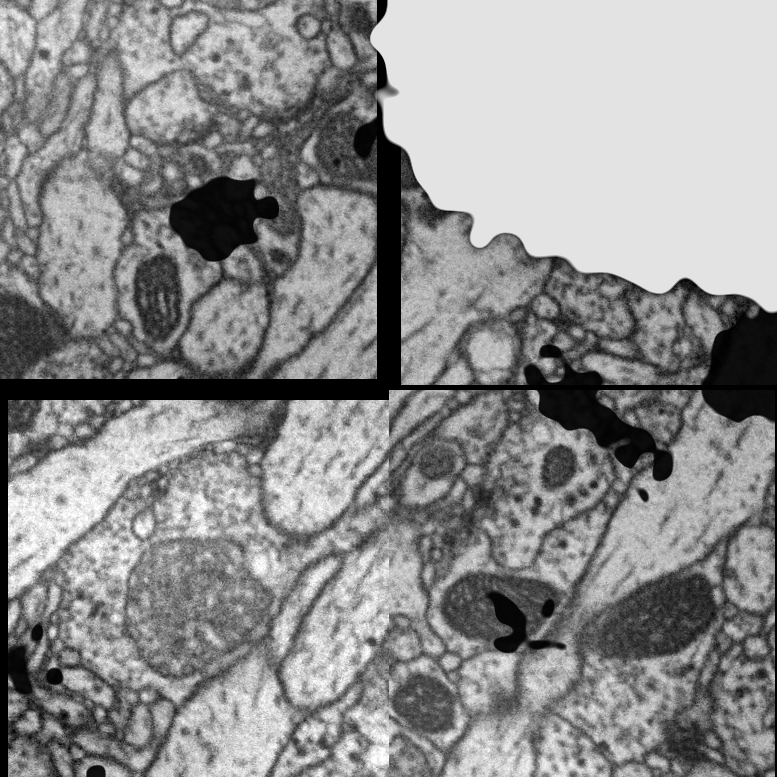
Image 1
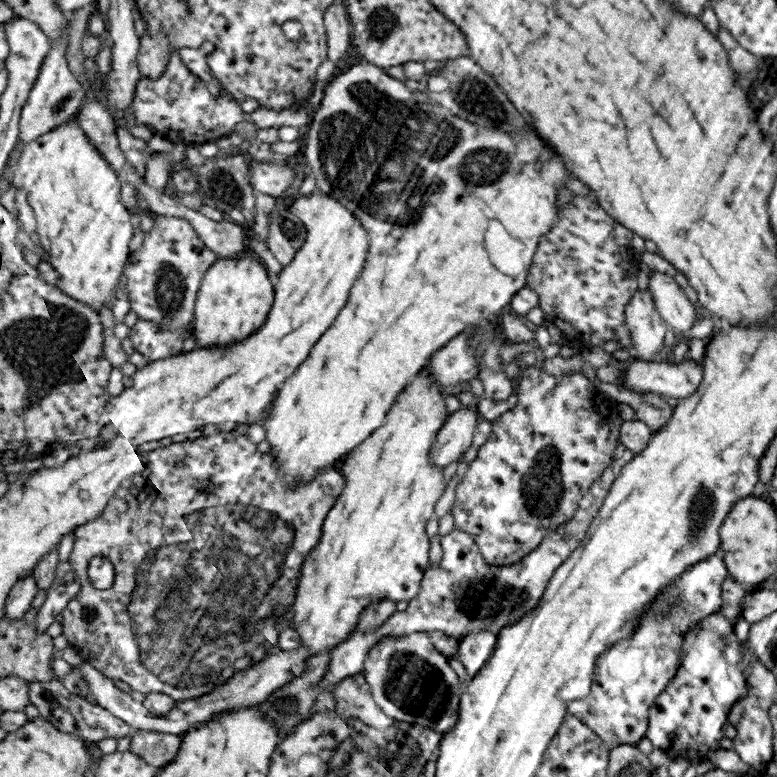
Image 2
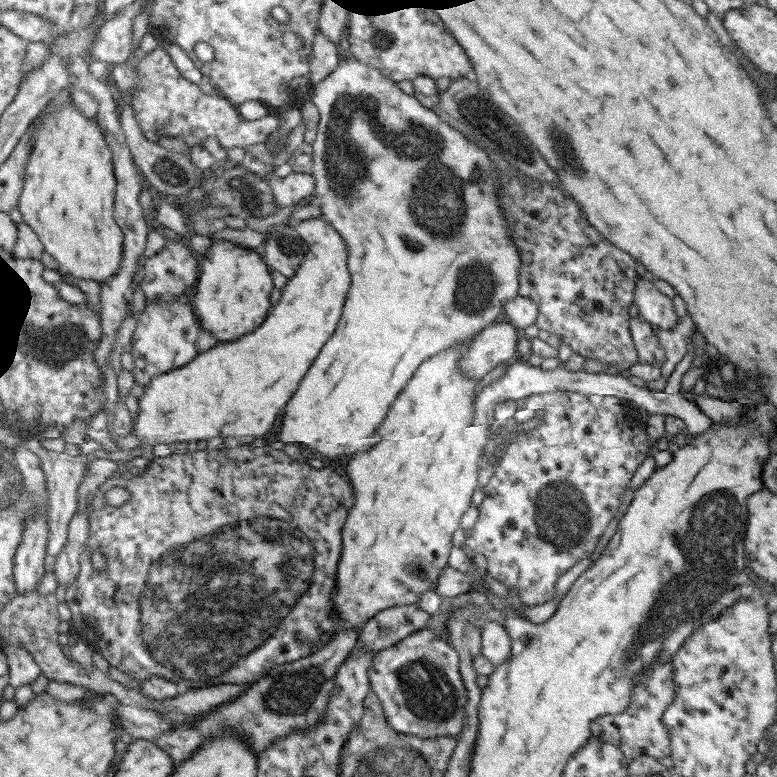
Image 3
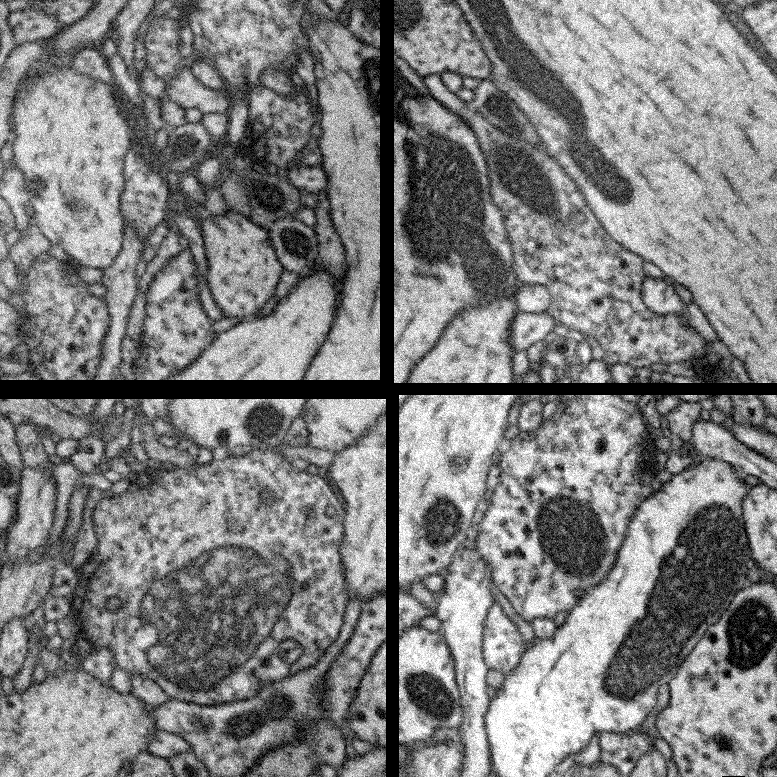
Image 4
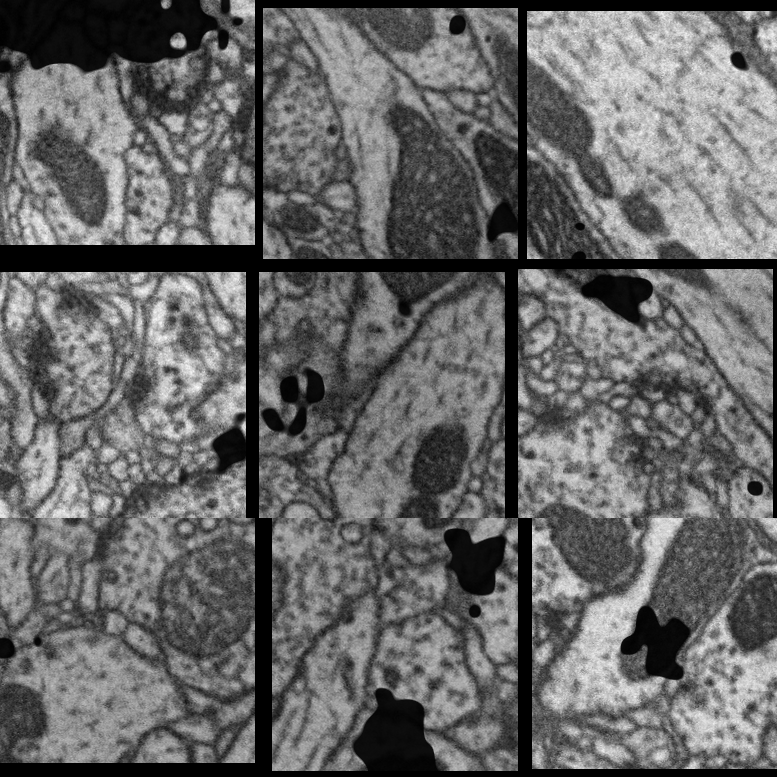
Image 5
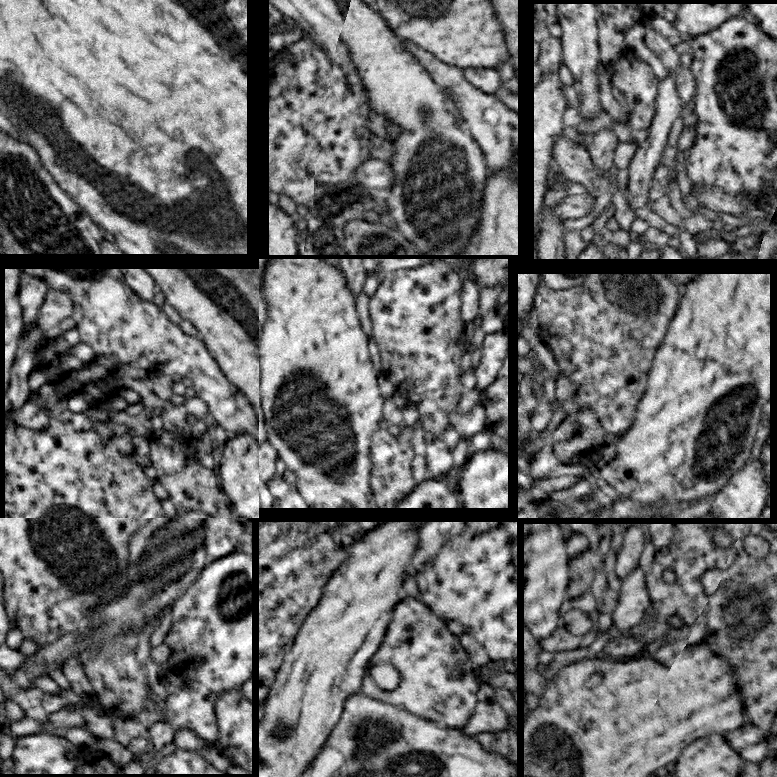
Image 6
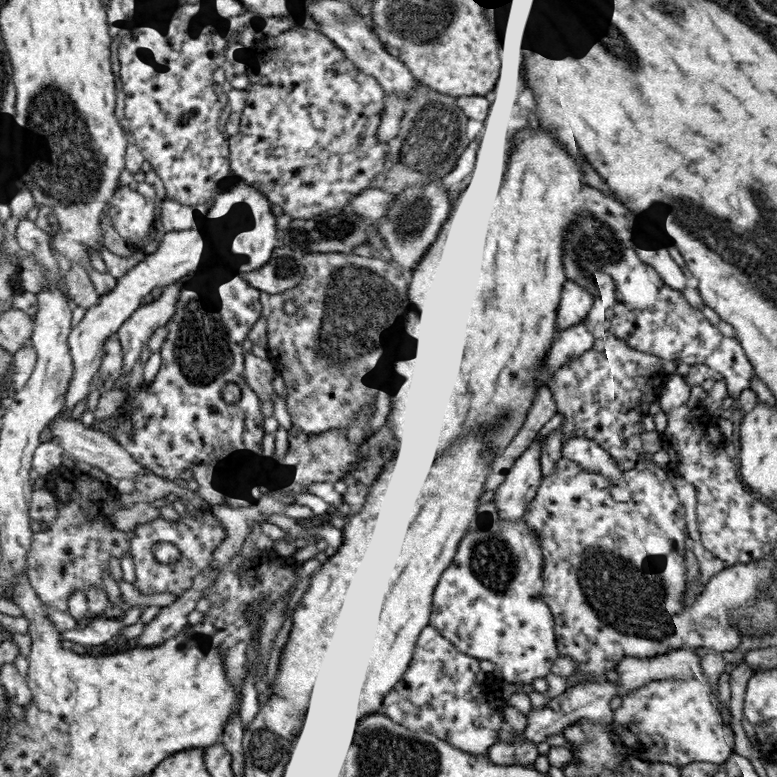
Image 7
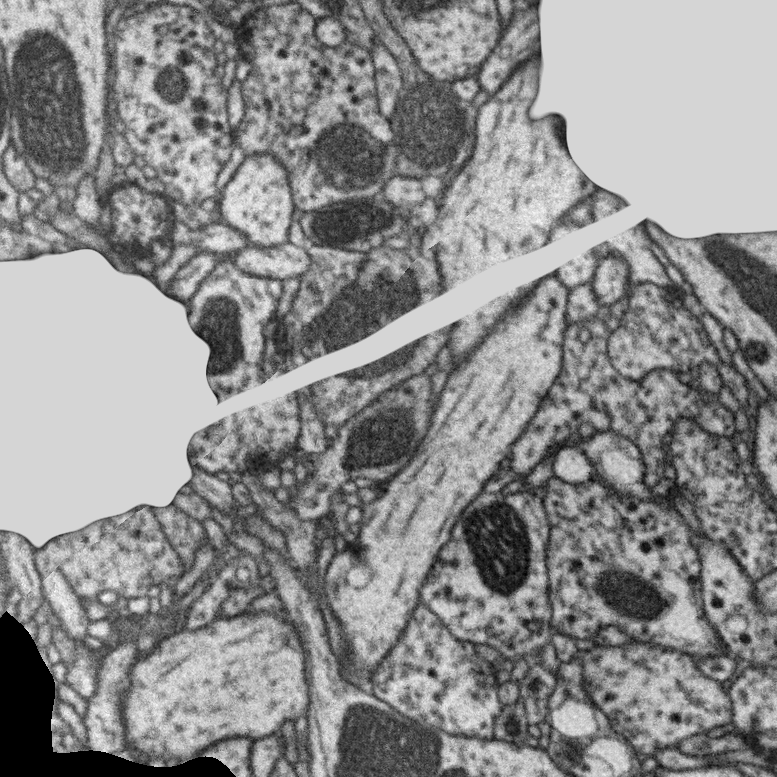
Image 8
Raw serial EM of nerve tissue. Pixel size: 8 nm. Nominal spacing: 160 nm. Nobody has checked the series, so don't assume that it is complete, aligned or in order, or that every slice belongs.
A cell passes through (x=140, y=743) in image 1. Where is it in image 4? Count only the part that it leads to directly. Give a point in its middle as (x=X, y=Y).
(x=191, y=773)

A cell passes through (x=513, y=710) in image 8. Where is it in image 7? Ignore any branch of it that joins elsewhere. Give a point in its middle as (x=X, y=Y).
(x=520, y=752)

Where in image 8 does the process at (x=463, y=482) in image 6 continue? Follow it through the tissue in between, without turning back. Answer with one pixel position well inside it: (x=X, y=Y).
(x=259, y=200)

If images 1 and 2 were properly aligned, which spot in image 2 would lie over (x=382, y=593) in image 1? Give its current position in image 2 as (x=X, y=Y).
(x=367, y=570)

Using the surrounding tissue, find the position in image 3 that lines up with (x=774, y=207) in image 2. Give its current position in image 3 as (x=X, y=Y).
(x=772, y=219)

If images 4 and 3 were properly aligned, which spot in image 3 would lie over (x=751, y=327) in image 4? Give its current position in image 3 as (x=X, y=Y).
(x=736, y=333)

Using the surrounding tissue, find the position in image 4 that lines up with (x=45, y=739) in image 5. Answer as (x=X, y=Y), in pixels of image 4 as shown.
(x=46, y=764)

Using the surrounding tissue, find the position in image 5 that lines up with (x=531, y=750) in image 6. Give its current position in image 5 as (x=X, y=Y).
(x=7, y=717)

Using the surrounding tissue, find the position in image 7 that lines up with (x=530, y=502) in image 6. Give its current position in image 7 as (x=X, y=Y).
(x=261, y=510)

